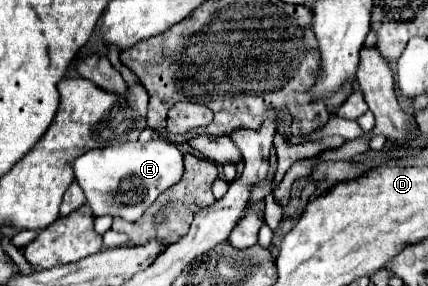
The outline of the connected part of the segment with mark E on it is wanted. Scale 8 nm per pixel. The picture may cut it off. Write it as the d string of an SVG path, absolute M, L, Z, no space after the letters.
M152 138L150 142L120 142L114 146L88 150L72 162L72 170L94 218L112 216L136 222L158 198L158 194L180 180L184 166L182 152L172 142Z

